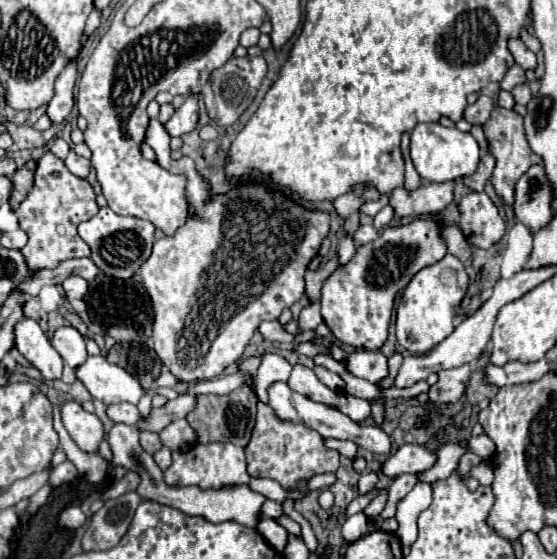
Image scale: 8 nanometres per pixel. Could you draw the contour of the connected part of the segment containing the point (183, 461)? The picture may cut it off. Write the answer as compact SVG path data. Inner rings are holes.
M210 442L210 444L196 444L194 448L186 450L186 452L172 452L172 466L164 472L164 482L168 486L198 486L202 490L218 490L224 486L240 486L246 484L250 486L254 492L282 502L284 498L300 498L306 492L306 482L300 482L296 492L286 492L276 480L270 478L254 478L248 474L246 468L246 454L244 448L240 446L232 446L228 444L220 444L220 442Z

